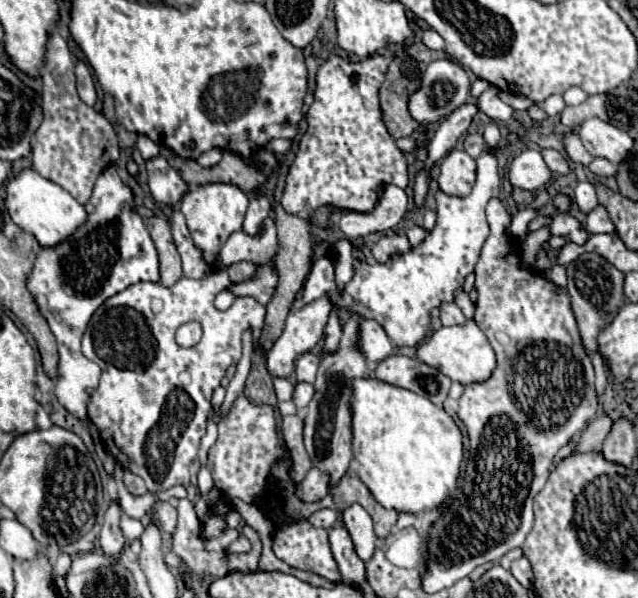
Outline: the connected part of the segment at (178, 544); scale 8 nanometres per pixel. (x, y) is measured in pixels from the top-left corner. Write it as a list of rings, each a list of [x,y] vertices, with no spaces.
[[[179,499],[177,505],[177,529],[173,533],[173,551],[181,557],[181,571],[187,575],[217,575],[225,577],[227,553],[225,551],[205,551],[203,537],[199,529],[199,519],[195,517],[193,503],[189,499]]]

